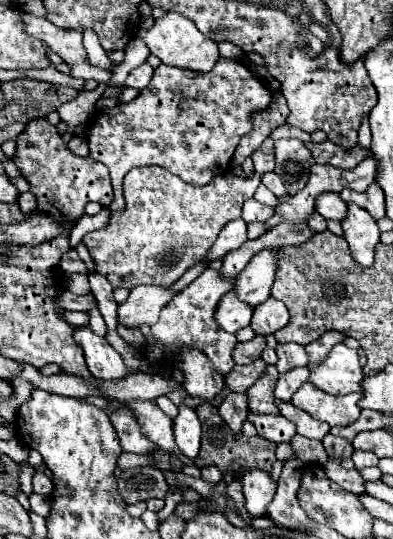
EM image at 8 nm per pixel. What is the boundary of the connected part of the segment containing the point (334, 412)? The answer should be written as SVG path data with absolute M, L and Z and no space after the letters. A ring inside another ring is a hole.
M305 383L295 391L291 403L295 407L307 411L315 419L327 421L331 427L333 425L347 427L359 418L361 409L357 407L357 401L362 398L362 392L350 393L343 395L343 397L333 397L333 395L323 393L315 385Z

